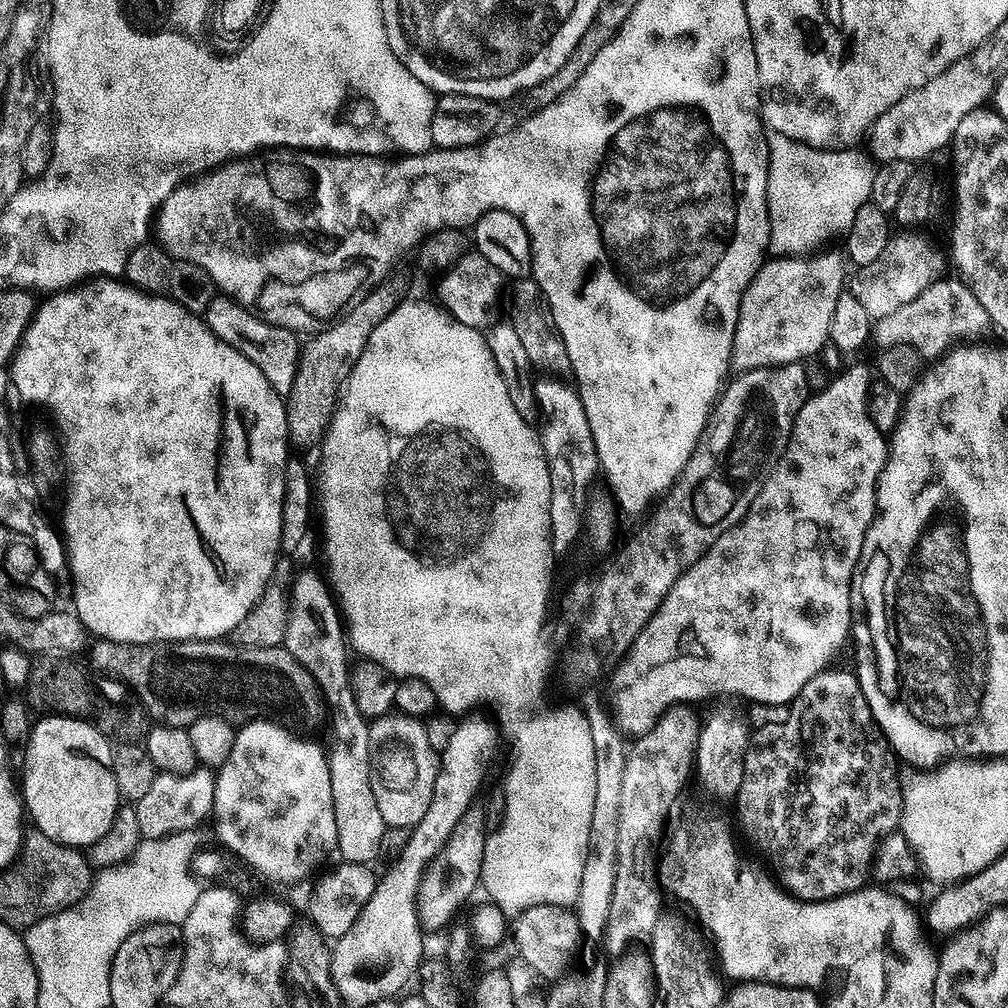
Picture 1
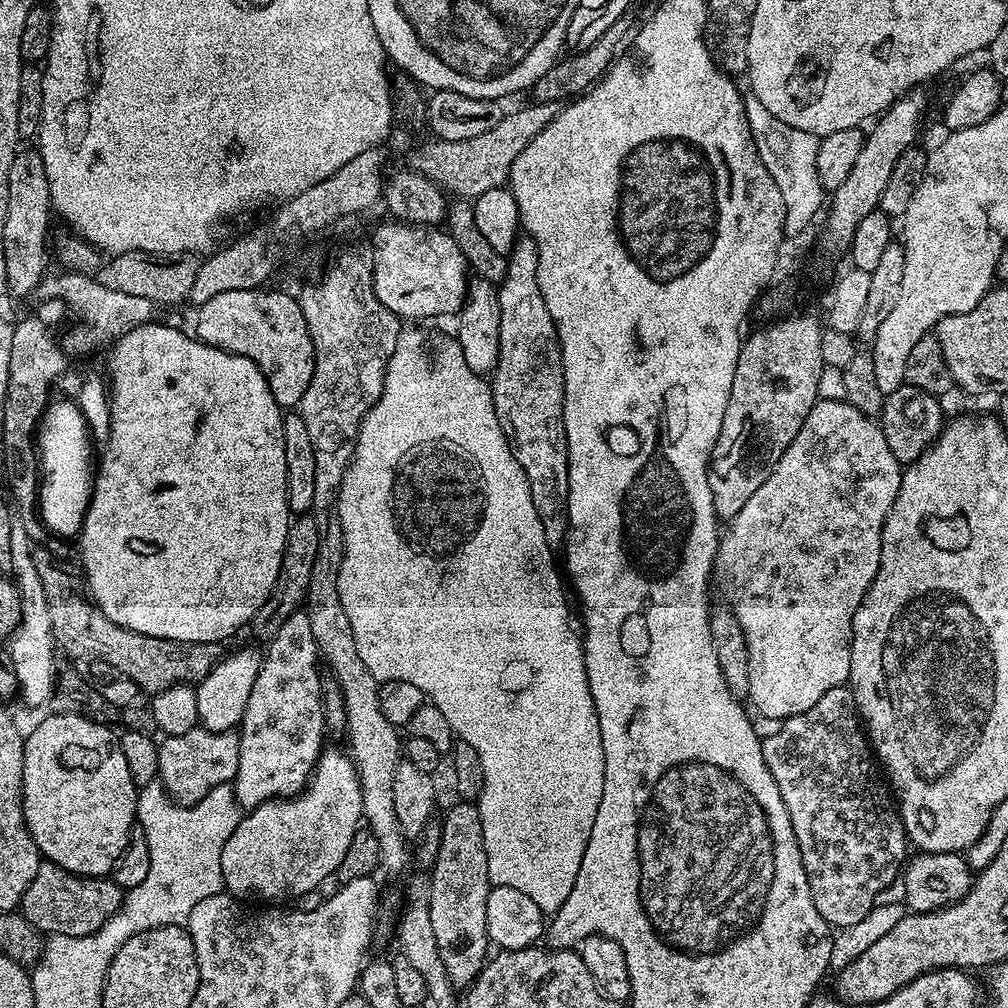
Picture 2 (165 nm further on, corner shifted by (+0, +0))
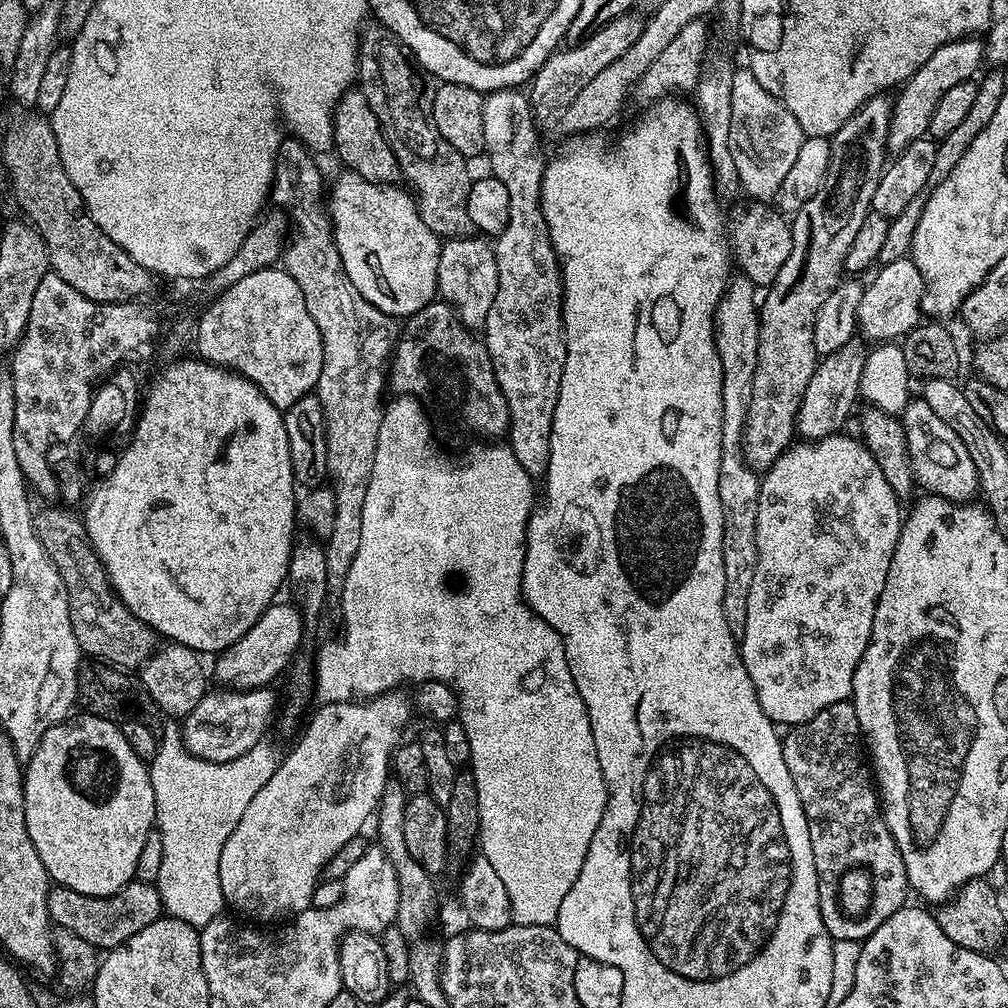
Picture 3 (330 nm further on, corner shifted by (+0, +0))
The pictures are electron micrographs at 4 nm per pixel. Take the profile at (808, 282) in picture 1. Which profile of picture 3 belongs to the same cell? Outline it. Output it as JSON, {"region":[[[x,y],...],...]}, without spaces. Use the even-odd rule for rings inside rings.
{"region":[[[980,38],[955,40],[934,50],[934,54],[930,54],[924,65],[909,80],[905,80],[895,93],[897,96],[894,96],[892,117],[888,127],[888,152],[892,154],[901,152],[906,150],[906,146],[910,146],[910,142],[925,139],[928,136],[930,118],[934,118],[934,109],[938,107],[938,101],[946,95],[946,90],[950,90],[950,86],[958,86],[958,82],[972,80],[975,72],[981,71],[980,63],[982,66],[985,60],[986,44]]]}

